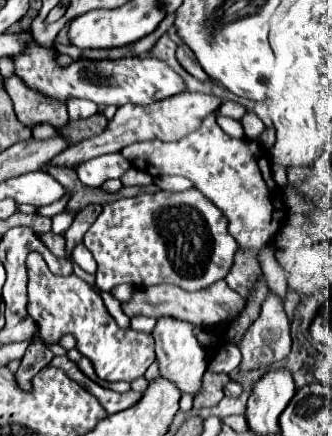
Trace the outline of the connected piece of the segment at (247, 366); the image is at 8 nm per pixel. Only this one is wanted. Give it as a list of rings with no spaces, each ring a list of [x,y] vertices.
[[[269,291],[267,299],[261,305],[259,319],[245,333],[245,337],[239,343],[239,349],[243,355],[239,367],[243,371],[273,365],[289,355],[289,319],[281,305],[281,299],[275,293]]]

